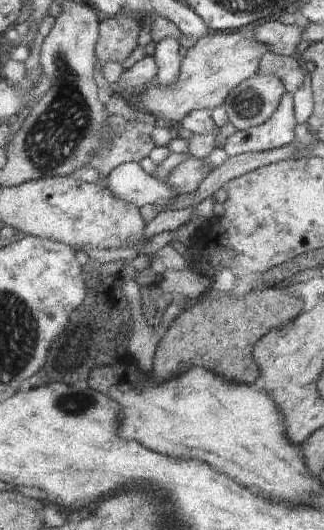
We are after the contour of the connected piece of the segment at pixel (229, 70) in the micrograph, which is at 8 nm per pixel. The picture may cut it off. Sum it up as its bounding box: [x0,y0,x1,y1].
[130,30,266,124]

